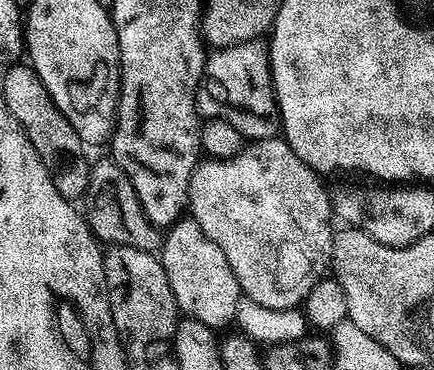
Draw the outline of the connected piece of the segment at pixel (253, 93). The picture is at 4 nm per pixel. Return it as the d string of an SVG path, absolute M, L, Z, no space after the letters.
M265 41L241 42L223 50L215 49L206 59L205 77L222 89L222 94L234 106L247 110L225 111L227 122L241 127L246 140L272 138L279 133L282 117L278 114L278 101L274 98L274 81L270 75L270 47Z

